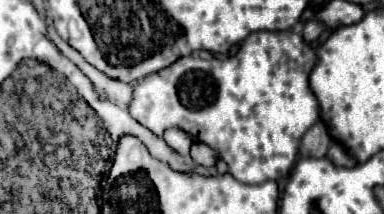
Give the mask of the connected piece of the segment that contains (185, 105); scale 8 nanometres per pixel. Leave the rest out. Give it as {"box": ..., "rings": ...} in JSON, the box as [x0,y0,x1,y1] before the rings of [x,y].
{"box":[130,32,320,184],"rings":[[[252,32],[234,56],[224,60],[188,58],[188,64],[180,58],[172,66],[136,82],[132,88],[130,114],[158,136],[162,136],[166,128],[182,128],[192,134],[196,142],[200,140],[212,146],[228,164],[230,174],[240,182],[260,184],[266,180],[280,180],[290,174],[296,162],[302,134],[320,118],[318,100],[308,84],[308,74],[314,64],[316,52],[298,32]]]}

